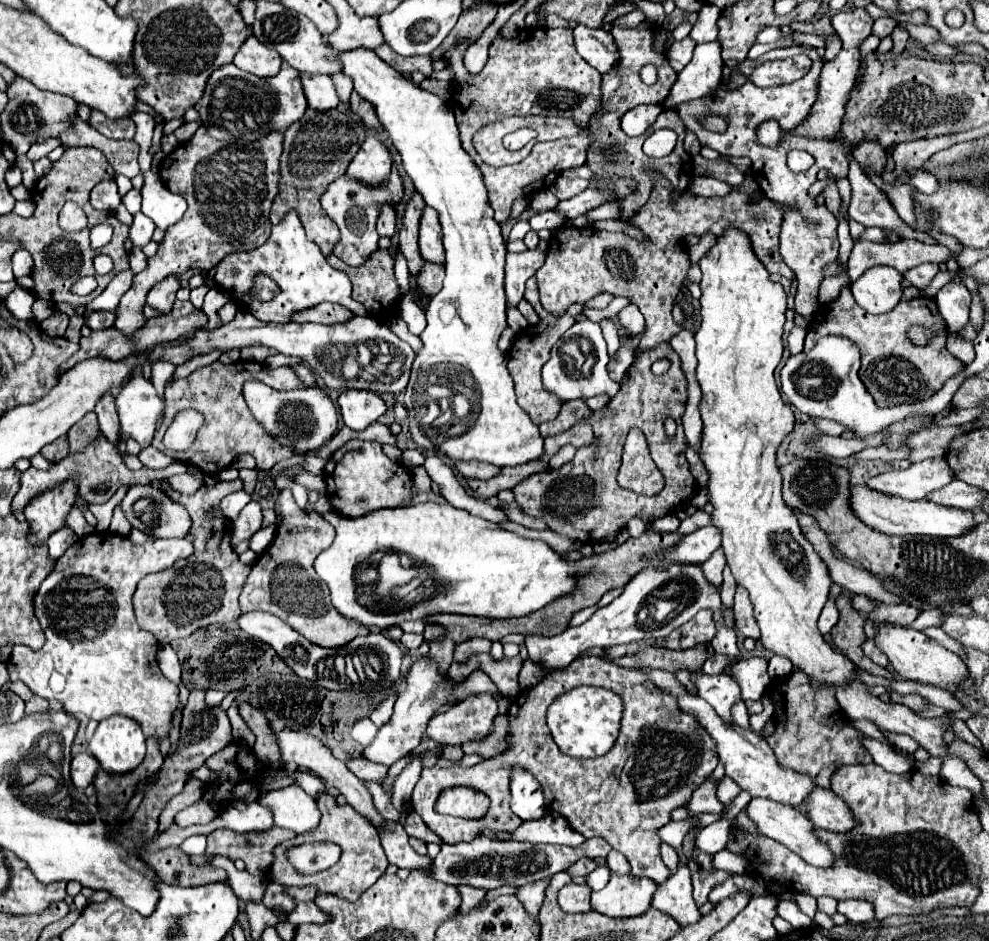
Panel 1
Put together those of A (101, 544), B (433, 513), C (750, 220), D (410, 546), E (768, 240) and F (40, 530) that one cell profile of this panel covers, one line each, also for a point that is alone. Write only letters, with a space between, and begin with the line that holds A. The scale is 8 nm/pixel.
A
B D
C E
F

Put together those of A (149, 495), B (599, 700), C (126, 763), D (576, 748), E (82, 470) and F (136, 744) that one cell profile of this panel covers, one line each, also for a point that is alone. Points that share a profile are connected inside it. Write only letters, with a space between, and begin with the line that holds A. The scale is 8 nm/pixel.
A
B D
C F
E

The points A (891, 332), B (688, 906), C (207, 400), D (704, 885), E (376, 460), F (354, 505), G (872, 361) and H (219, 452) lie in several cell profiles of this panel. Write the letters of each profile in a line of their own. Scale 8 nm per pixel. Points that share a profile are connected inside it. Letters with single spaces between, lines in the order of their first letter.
A G
B
C H
D
E F

